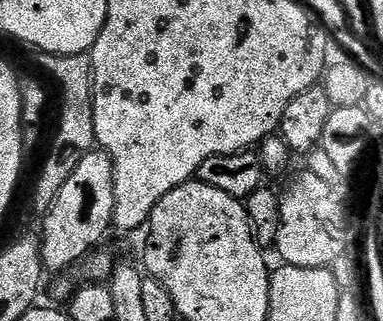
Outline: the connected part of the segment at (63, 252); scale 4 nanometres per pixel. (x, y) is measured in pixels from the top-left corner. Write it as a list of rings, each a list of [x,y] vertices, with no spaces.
[[[92,151],[87,153],[82,159],[81,163],[77,163],[77,167],[73,171],[73,175],[69,175],[69,179],[65,179],[65,187],[61,187],[61,191],[57,195],[57,199],[51,204],[50,211],[42,218],[43,221],[43,237],[41,236],[41,244],[43,246],[43,263],[48,270],[63,269],[59,271],[67,271],[70,265],[78,266],[92,251],[98,250],[99,245],[103,241],[103,236],[107,232],[112,232],[113,229],[113,207],[115,206],[115,164],[111,162],[111,156],[102,151]]]

